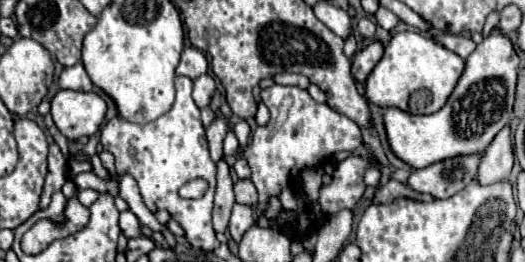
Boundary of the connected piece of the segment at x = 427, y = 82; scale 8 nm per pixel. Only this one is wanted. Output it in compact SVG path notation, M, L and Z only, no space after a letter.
M403 31L391 37L385 55L369 73L365 81L365 99L383 109L397 107L411 115L429 115L445 105L463 73L463 67L465 61L459 55L437 45L431 37Z

